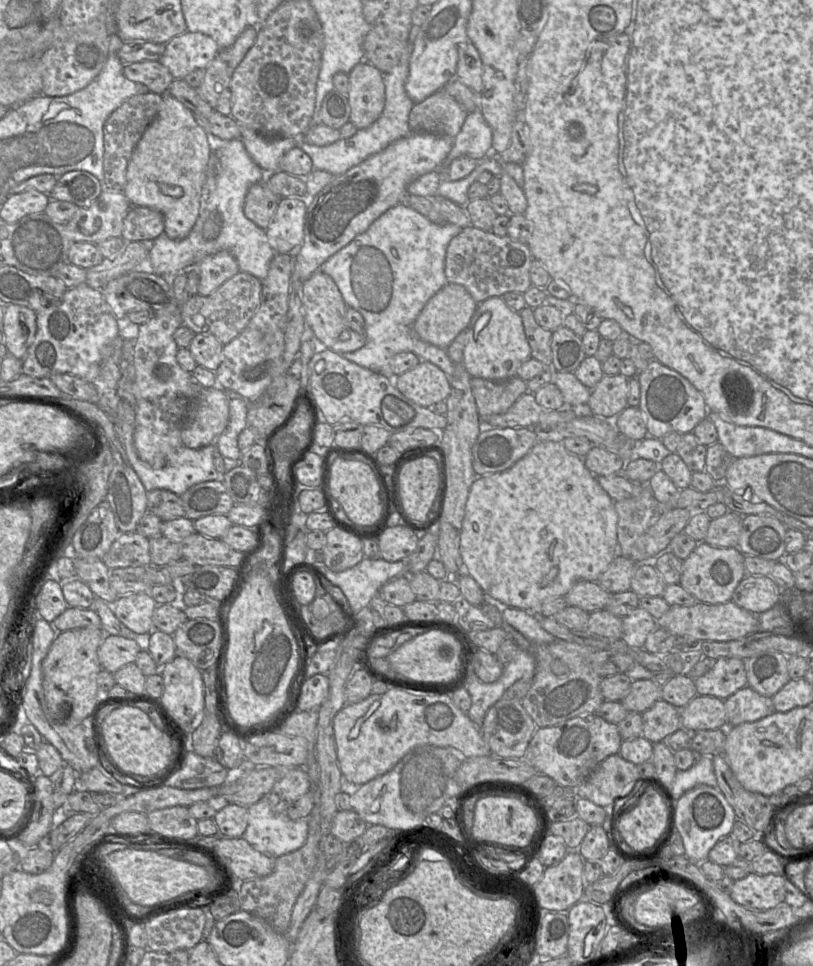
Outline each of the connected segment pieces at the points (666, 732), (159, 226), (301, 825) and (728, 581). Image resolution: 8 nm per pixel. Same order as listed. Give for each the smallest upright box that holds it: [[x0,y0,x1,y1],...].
[[642,699,680,744],[122,205,164,242],[242,797,308,858],[679,542,747,604]]

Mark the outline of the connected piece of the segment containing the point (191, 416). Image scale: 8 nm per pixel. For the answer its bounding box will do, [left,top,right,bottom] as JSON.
[181,386,229,449]

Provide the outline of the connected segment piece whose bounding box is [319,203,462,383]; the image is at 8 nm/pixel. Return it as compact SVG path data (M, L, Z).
M399 203L383 213L365 232L356 236L321 265L319 270L334 280L347 306L359 311L365 319L365 346L354 352L340 354L351 362L394 380L399 375L394 375L391 371L392 359L399 353L413 352L421 361L431 362L441 368L451 383L455 364L448 357L446 349L420 339L414 331L414 323L427 302L448 283L445 276L446 250L449 242L461 230L462 228L452 223L432 223L407 204Z

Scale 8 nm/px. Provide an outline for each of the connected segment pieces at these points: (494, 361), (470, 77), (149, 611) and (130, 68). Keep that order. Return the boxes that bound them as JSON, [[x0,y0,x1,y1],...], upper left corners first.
[[463,297,531,381],[456,40,482,93],[108,592,158,636],[123,61,174,95]]

